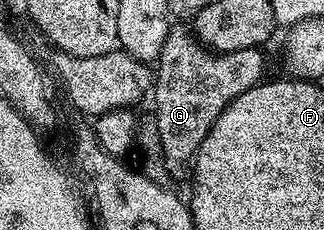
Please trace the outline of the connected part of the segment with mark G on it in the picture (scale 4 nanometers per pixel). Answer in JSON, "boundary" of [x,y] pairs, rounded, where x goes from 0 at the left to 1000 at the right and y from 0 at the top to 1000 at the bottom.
{"boundary":[[[552,109],[531,113],[528,135],[509,161],[509,178],[497,196],[497,230],[485,261],[485,287],[472,309],[472,413],[478,404],[478,526],[472,526],[472,557],[485,591],[485,639],[503,652],[503,726],[540,778],[565,778],[593,757],[602,678],[614,665],[614,635],[620,613],[633,613],[633,596],[645,578],[645,561],[670,526],[670,509],[682,509],[682,491],[707,452],[731,422],[744,422],[744,404],[756,404],[769,387],[781,387],[793,365],[815,357],[824,309],[824,257],[809,235],[815,230],[802,209],[772,204],[769,213],[744,213],[741,222],[679,222],[673,230],[651,217],[645,204],[630,204],[614,183],[611,165],[586,130],[577,135]]]}

